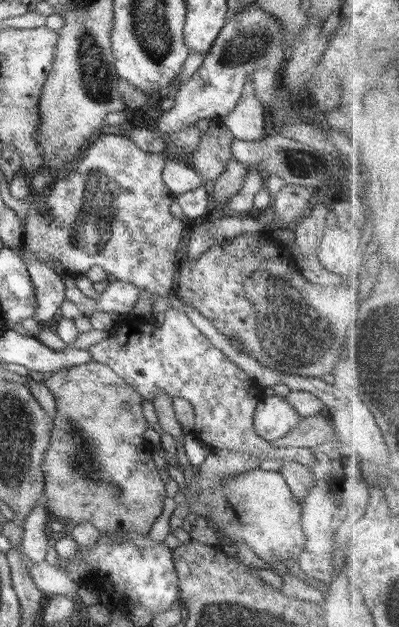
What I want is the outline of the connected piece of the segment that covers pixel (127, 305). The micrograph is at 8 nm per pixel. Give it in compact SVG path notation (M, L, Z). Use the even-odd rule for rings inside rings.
M111 278L111 283L97 298L97 306L103 312L128 316L133 308L137 307L140 298L138 286L131 284L131 282L117 281Z

